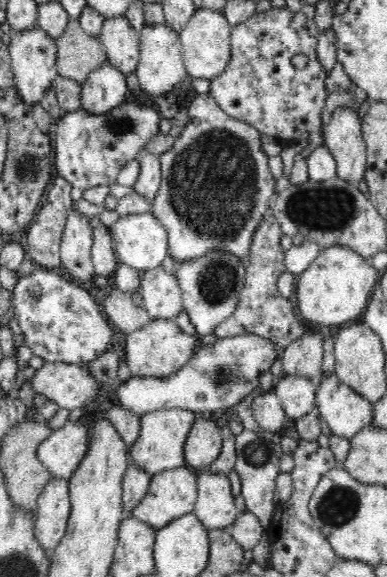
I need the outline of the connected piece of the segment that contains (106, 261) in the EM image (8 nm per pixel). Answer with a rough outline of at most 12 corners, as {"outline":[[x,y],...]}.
{"outline":[[99,216],[93,226],[91,259],[97,275],[112,277],[117,267],[110,228]]}

